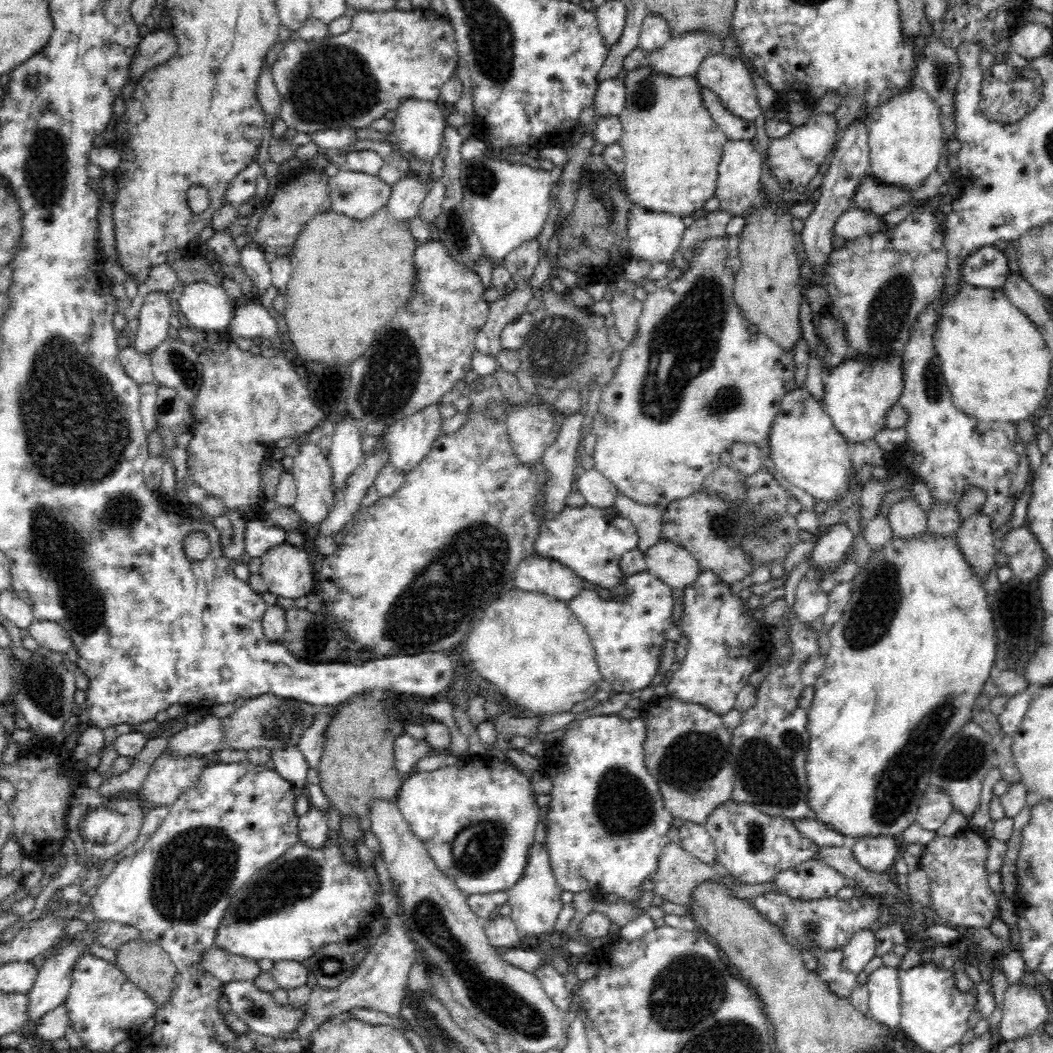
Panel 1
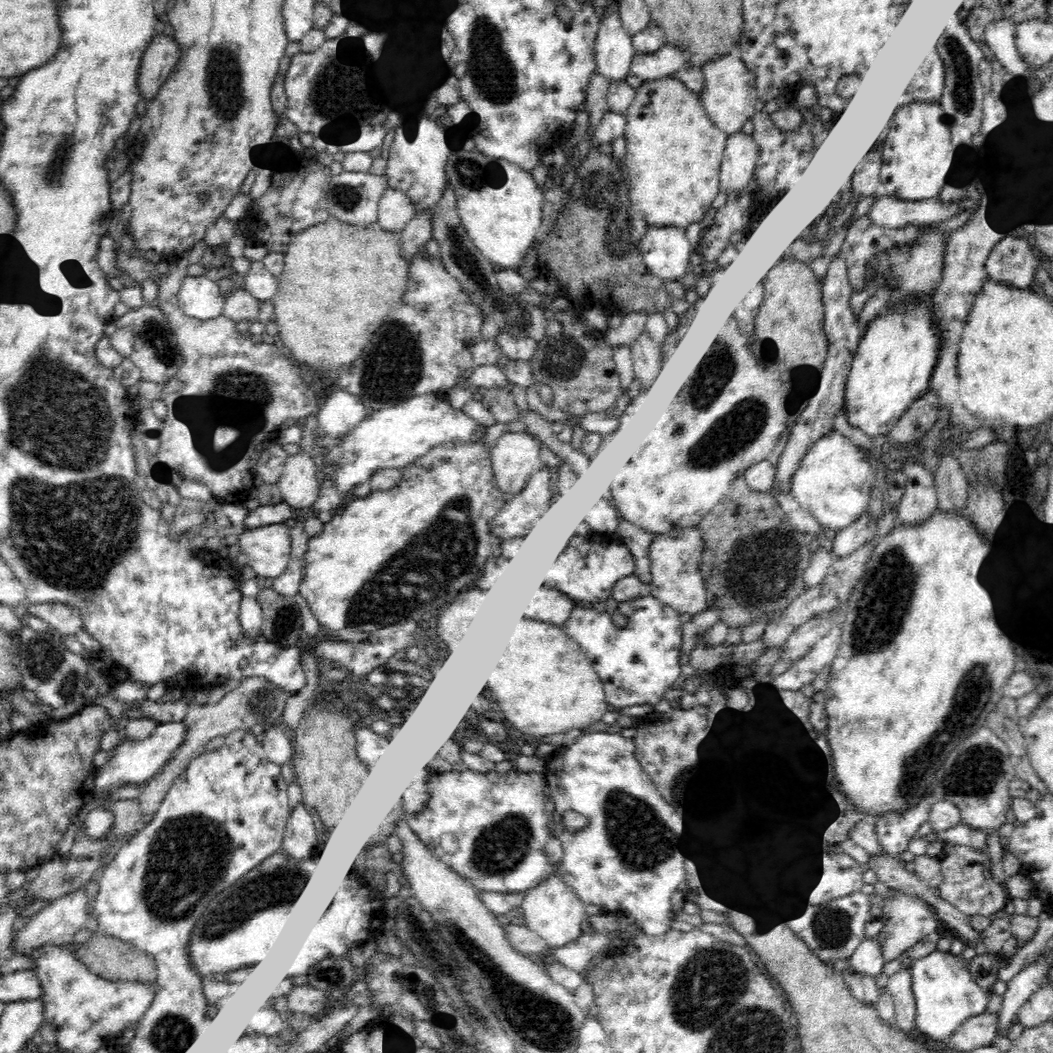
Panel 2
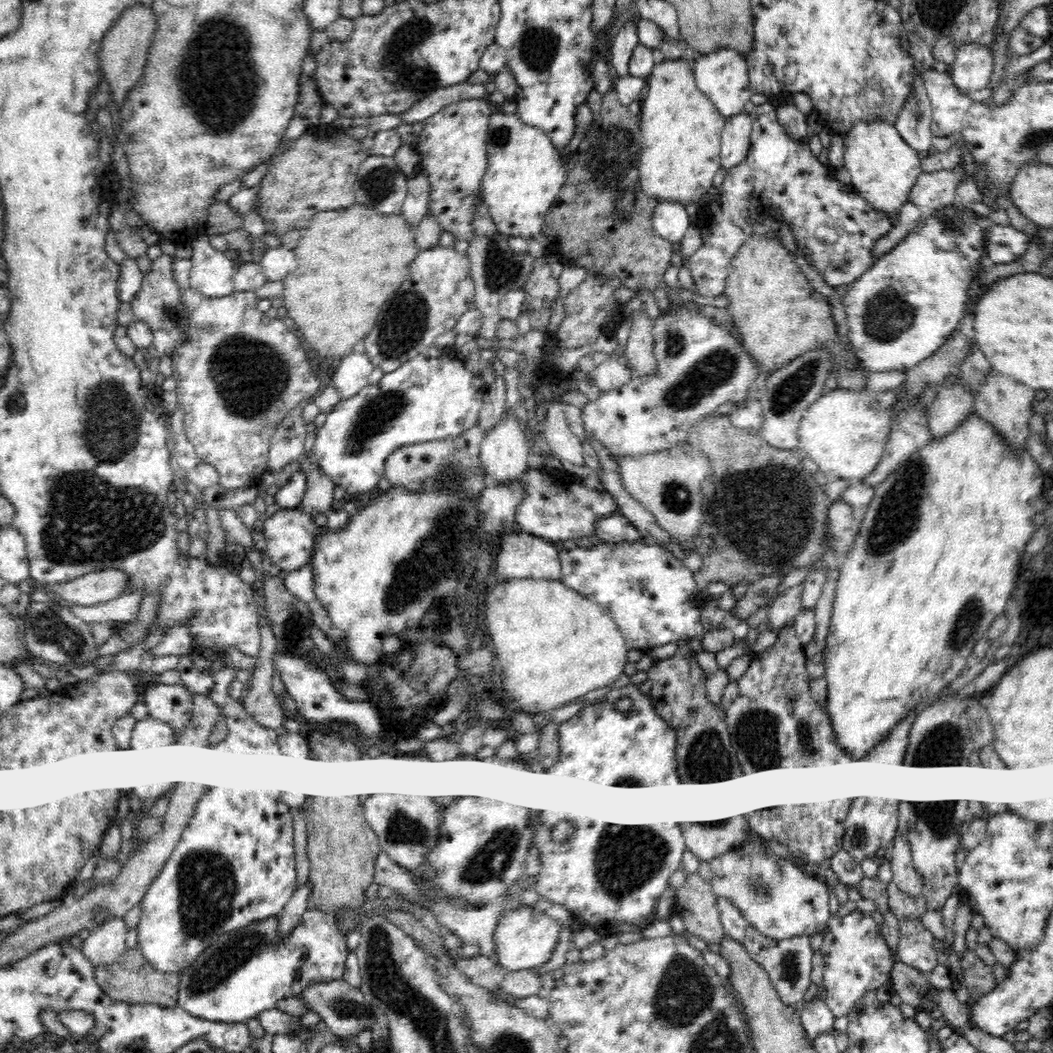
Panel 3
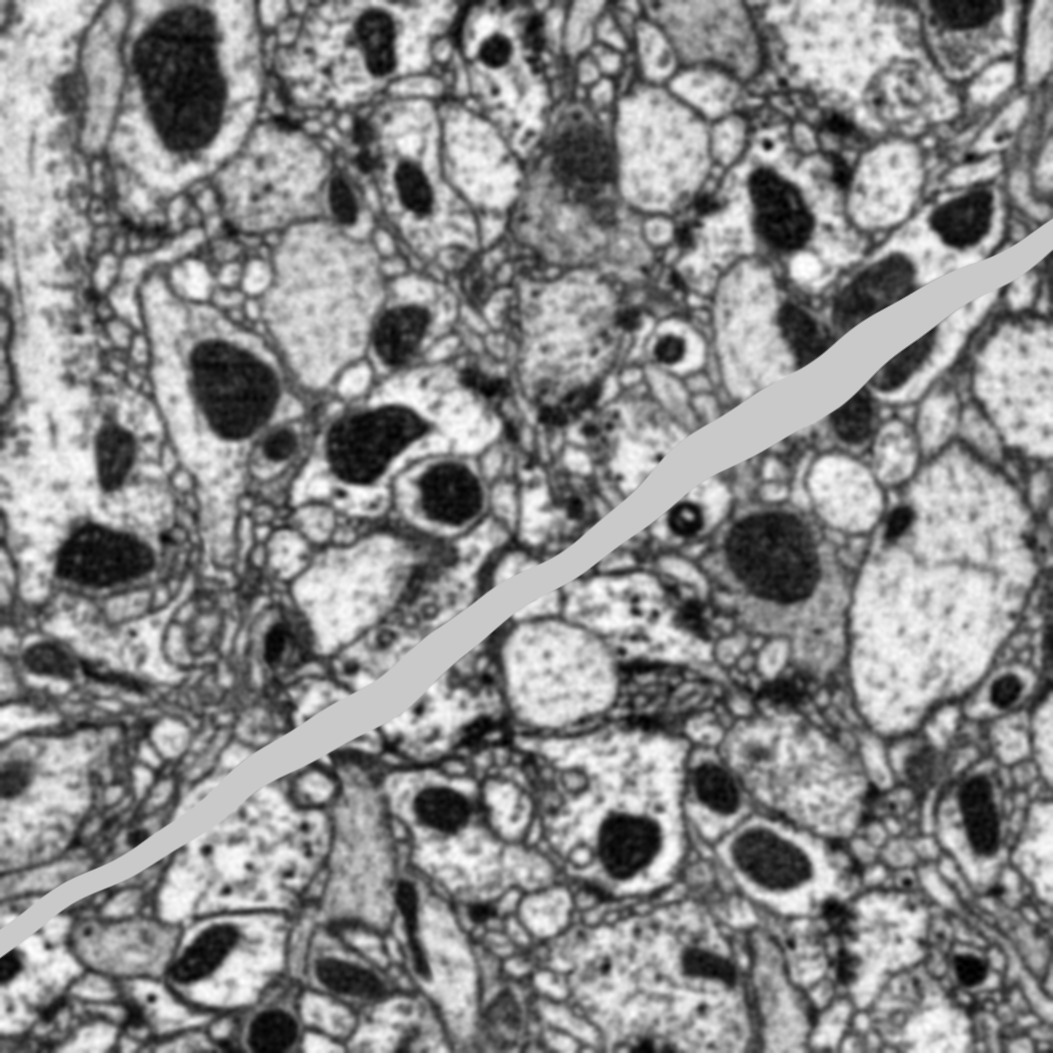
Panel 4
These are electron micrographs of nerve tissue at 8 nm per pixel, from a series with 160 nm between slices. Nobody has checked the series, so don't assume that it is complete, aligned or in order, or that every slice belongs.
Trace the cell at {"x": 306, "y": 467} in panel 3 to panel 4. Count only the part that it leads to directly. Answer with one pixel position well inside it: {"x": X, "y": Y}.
{"x": 316, "y": 522}

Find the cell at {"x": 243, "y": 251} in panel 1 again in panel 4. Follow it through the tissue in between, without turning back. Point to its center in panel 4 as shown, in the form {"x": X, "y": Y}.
{"x": 258, "y": 275}

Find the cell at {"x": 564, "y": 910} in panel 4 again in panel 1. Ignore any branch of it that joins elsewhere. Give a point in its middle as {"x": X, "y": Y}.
{"x": 536, "y": 900}

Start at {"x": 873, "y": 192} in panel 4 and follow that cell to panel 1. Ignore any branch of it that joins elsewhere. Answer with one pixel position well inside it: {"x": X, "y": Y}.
{"x": 906, "y": 136}

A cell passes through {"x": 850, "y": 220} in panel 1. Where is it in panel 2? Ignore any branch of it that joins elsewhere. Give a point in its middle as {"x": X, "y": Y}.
{"x": 883, "y": 211}

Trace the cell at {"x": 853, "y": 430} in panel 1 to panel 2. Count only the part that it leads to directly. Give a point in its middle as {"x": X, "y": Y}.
{"x": 893, "y": 364}

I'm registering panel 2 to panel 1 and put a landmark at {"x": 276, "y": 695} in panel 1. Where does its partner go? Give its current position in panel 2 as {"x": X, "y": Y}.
{"x": 257, "y": 675}

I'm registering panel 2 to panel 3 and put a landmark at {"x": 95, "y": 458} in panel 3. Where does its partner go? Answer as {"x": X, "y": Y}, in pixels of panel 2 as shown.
{"x": 67, "y": 466}

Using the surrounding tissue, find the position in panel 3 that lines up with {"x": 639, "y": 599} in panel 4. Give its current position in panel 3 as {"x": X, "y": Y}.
{"x": 637, "y": 569}

